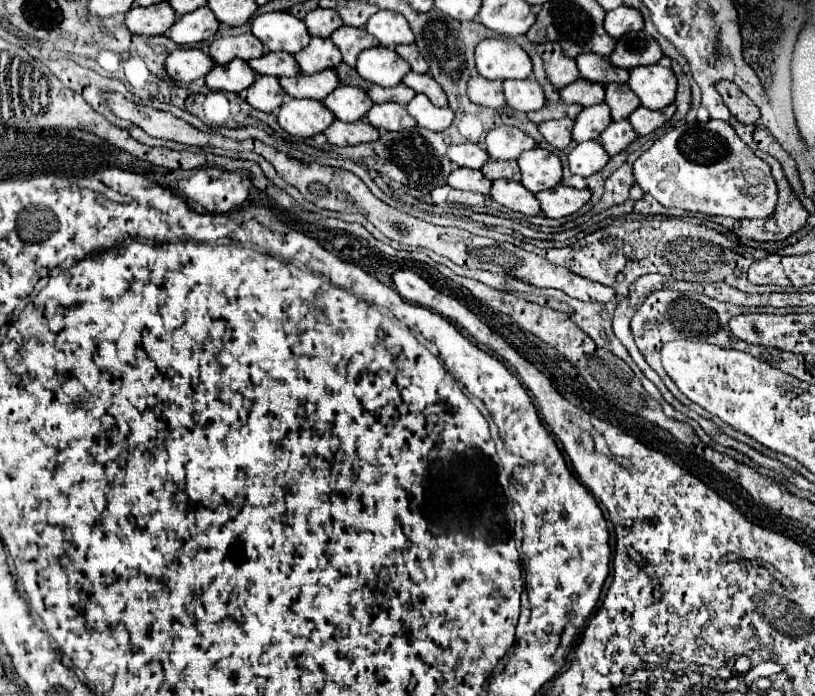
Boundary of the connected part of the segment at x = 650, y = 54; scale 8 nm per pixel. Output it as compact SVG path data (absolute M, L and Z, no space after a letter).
M639 30L639 32L629 32L623 34L617 40L617 46L613 50L613 54L609 56L611 64L625 68L625 70L633 70L637 66L651 66L657 64L661 60L663 52L659 48L659 44L655 42L655 38L651 38L647 32Z

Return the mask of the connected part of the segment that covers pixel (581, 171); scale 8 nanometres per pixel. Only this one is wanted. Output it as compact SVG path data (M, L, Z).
M581 142L569 152L567 158L571 174L579 174L583 178L599 172L609 160L607 152L599 142Z

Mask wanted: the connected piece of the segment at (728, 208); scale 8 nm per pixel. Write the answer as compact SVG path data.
M721 120L709 122L693 122L683 124L669 130L663 138L655 140L649 150L645 150L633 164L635 182L643 188L643 192L651 194L657 202L667 208L681 208L699 214L715 214L729 216L735 220L743 218L769 218L775 210L777 202L777 186L771 176L769 164L759 160L749 146L735 134L735 130Z

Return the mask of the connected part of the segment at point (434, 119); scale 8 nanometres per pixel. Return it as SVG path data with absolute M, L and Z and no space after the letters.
M417 94L407 104L407 112L417 120L419 128L427 130L445 130L453 122L453 112L449 108L433 106L425 94Z

